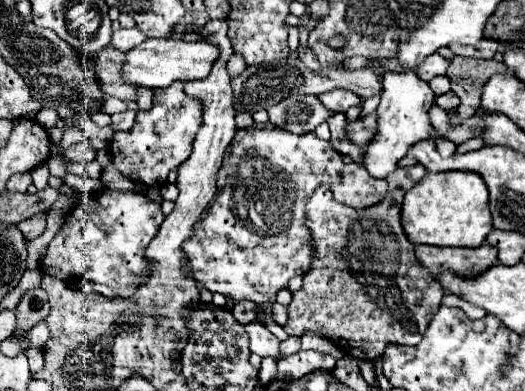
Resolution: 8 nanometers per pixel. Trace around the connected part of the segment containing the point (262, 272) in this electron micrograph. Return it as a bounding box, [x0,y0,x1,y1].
[184,125,388,303]

